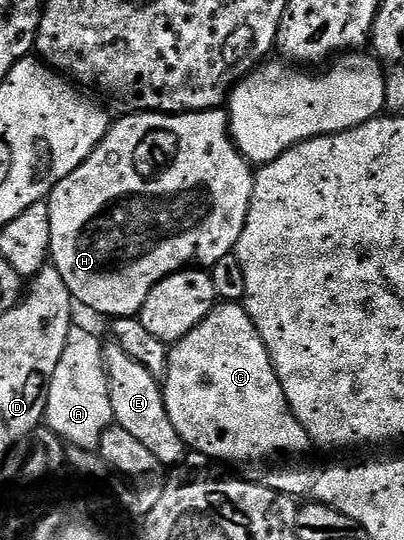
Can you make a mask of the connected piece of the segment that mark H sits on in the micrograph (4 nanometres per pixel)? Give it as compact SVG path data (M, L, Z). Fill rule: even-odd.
M224 109L214 111L185 111L183 113L161 113L159 111L141 111L124 113L120 120L113 122L104 135L104 140L96 146L48 196L46 202L50 209L50 256L51 266L62 273L62 281L66 281L66 289L73 300L100 315L113 315L116 319L128 319L139 316L142 305L150 293L150 289L167 275L199 265L211 269L222 257L233 254L238 237L242 237L242 229L246 225L246 213L250 209L250 197L254 189L254 167L244 158L244 154L236 148L232 140L232 132L228 129L228 112Z

